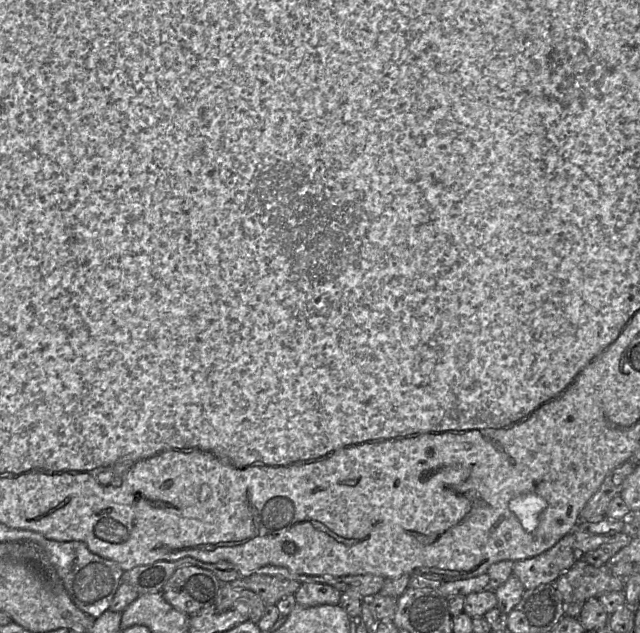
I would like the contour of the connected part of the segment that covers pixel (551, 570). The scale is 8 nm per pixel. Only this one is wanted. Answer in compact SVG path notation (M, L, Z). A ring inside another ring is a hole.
M569 533L547 551L531 558L513 561L513 575L526 590L554 583L578 559L574 543L574 535Z

